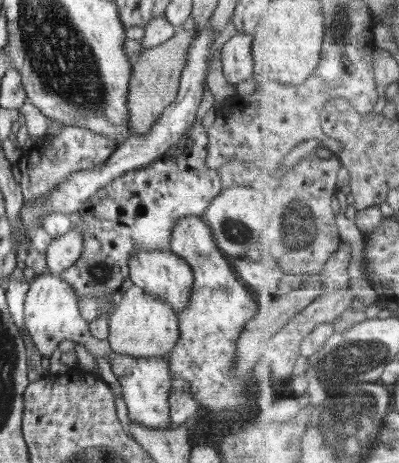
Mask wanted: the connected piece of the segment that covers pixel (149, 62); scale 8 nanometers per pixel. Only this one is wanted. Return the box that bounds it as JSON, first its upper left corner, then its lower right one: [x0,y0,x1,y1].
[127,28,195,136]

